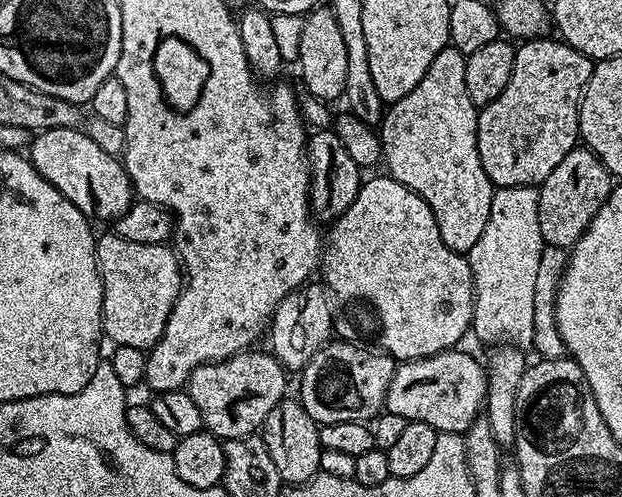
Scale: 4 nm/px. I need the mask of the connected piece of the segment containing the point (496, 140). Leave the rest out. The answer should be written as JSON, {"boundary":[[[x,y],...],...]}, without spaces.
{"boundary":[[[557,37],[527,39],[514,50],[511,81],[507,81],[507,89],[503,89],[503,93],[499,93],[495,101],[480,108],[477,117],[479,157],[494,188],[537,187],[547,177],[551,177],[551,173],[555,173],[555,165],[559,165],[559,161],[563,161],[563,157],[567,157],[567,153],[571,153],[578,146],[581,95],[594,66],[594,60],[567,46]]]}

